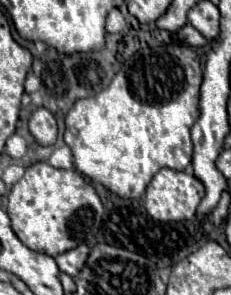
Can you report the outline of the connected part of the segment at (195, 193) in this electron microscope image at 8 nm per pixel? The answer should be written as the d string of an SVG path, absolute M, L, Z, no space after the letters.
M162 168L146 188L144 208L160 222L192 220L202 198L204 184L194 174Z

